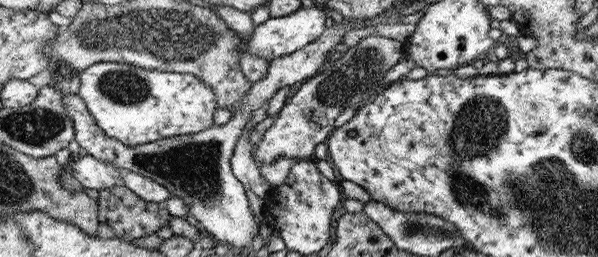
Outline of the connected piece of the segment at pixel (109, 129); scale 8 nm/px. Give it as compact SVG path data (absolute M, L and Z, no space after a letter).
M97 62L77 74L80 77L78 95L83 98L95 121L106 134L128 146L143 145L180 135L196 134L212 126L212 116L217 109L214 89L194 74L144 70L138 66L120 62Z

